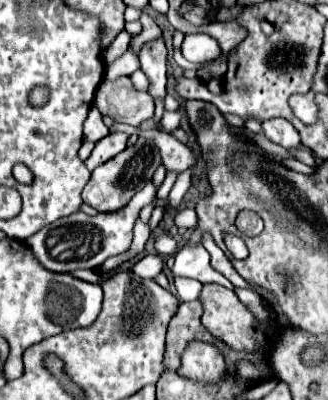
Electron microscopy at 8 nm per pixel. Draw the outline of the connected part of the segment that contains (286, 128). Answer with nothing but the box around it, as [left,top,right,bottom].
[263,119,301,149]

